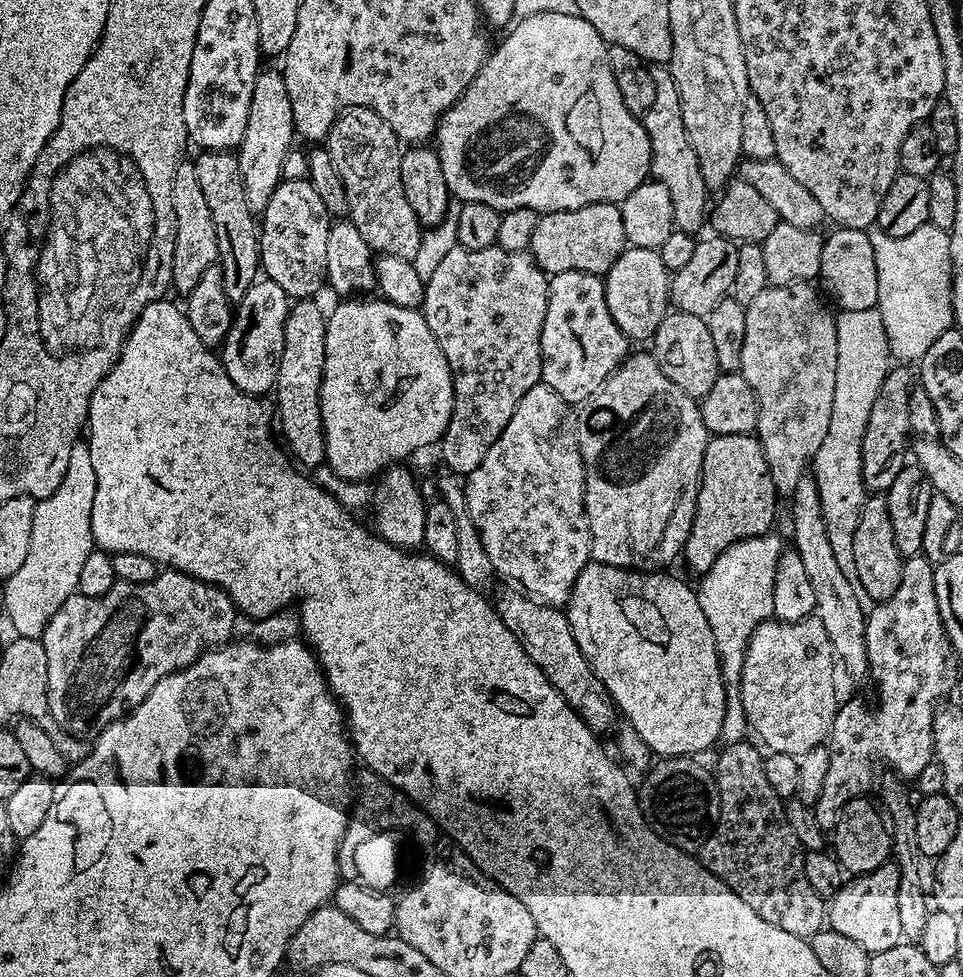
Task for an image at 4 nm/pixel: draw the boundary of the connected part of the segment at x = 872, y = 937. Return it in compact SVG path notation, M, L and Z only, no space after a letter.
M889 862L872 872L851 877L826 904L826 924L846 938L854 938L869 954L888 950L901 943L904 931L902 918L898 918L898 878L900 869Z

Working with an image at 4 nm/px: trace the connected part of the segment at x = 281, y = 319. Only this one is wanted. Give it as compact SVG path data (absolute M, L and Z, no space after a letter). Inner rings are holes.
M260 278L250 286L250 290L246 290L235 309L232 328L222 345L222 363L230 382L234 382L251 396L260 398L265 395L263 392L273 391L284 345L284 327L289 307L290 297L286 290L278 286L278 282Z

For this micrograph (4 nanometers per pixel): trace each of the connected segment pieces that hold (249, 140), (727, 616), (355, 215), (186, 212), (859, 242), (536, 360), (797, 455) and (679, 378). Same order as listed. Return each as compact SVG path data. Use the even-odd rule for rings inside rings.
M265 67L256 75L254 98L250 102L248 129L238 149L246 198L253 213L263 213L274 190L284 179L284 163L289 152L293 151L292 140L294 141L295 131L290 94L286 88L284 73L279 67Z
M772 535L747 536L746 539L730 545L710 566L708 572L699 577L700 605L716 639L722 678L728 689L726 718L720 731L720 740L724 744L743 740L750 732L748 716L740 701L740 671L744 665L752 632L761 622L772 616L776 567L782 551L779 538Z
M347 108L326 137L328 153L346 186L351 222L373 253L413 261L424 232L402 184L402 141L375 108Z
M188 158L181 159L176 168L172 201L176 211L176 242L174 244L174 266L172 267L172 288L187 294L198 286L198 282L208 268L221 259L222 241L220 231L216 229L210 206L206 206L206 194L202 194L202 185L198 183L195 163Z
M840 226L835 230L837 232L827 233L824 236L824 245L822 246L819 279L824 280L823 291L833 301L836 299L841 304L839 307L844 310L876 308L878 270L876 269L876 251L872 245L871 235L862 228Z
M457 246L439 263L434 276L430 277L424 285L422 305L424 321L430 326L444 357L452 358L452 354L456 354L454 356L456 360L448 363L452 370L453 368L462 368L462 370L488 368L490 366L488 362L494 362L494 360L504 360L506 362L504 368L512 370L512 374L504 372L502 380L490 386L492 390L488 390L488 400L482 400L482 402L474 398L476 390L484 390L476 376L452 374L453 393L472 398L472 406L478 404L476 410L478 410L478 420L482 420L482 430L489 427L490 418L493 416L500 416L499 418L512 416L518 402L526 394L526 390L541 383L542 322L546 322L549 279L549 273L540 268L531 251L506 250L499 246L470 250Z
M769 283L744 309L746 338L738 371L751 395L756 395L754 432L774 470L794 465L795 471L807 473L829 434L838 334L836 316L827 303L815 283Z
M679 310L669 311L658 326L654 343L655 358L662 366L666 378L670 378L670 382L674 382L674 386L681 388L687 396L702 398L710 390L717 376L721 375L714 341L710 338L708 322L703 316Z

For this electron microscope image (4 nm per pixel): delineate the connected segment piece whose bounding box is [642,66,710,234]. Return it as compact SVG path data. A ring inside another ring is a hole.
M656 66L652 68L652 77L656 83L654 103L651 104L650 110L646 110L642 118L652 146L651 175L670 190L675 227L679 231L696 234L704 224L704 211L708 208L710 189L702 178L698 154L682 122L682 102L671 71L667 67Z

